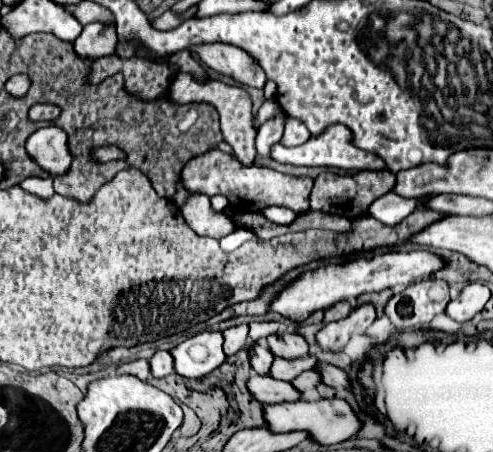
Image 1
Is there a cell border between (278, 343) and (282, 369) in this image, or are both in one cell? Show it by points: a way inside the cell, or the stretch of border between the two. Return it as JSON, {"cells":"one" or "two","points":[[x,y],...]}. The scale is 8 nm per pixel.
{"cells":"two","points":[[276,357],[285,360],[296,360],[304,358],[305,356],[308,356],[312,353]]}

